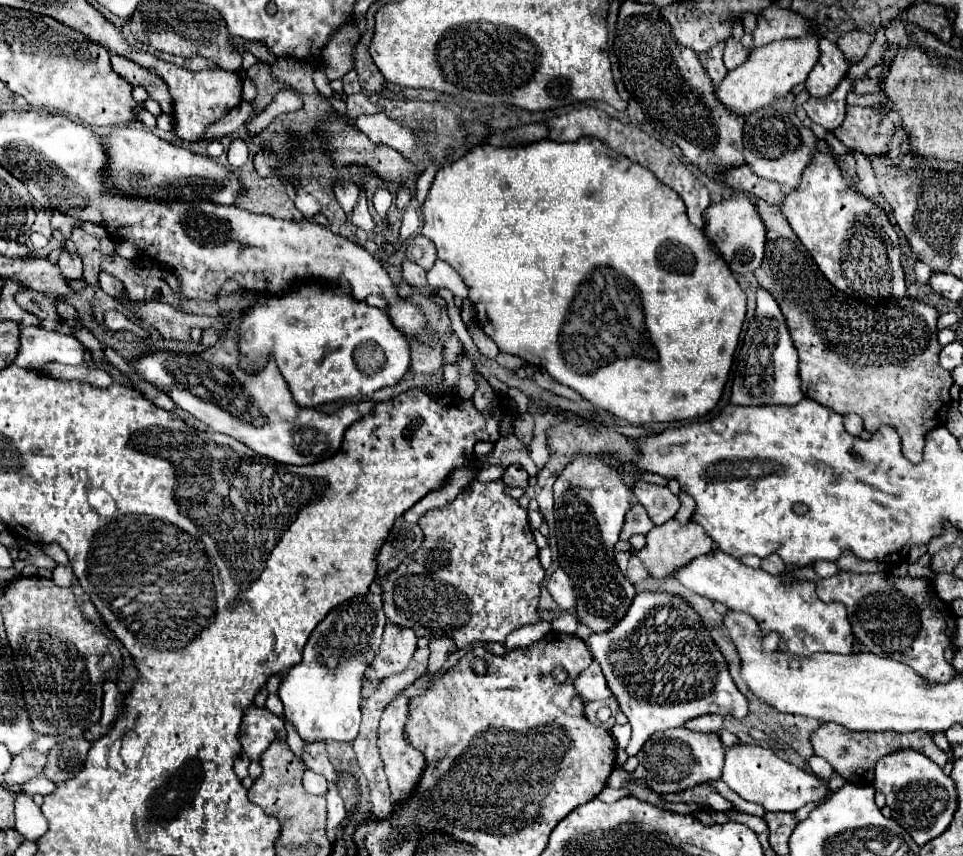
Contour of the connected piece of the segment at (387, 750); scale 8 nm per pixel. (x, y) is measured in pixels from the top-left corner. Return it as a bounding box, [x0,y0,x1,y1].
[378,695,424,805]

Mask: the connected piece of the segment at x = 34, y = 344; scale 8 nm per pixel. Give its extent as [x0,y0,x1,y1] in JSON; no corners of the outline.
[14,327,84,369]

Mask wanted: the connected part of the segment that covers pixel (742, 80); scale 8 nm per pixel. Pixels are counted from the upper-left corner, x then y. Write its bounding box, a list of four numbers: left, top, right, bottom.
[716,37,818,117]

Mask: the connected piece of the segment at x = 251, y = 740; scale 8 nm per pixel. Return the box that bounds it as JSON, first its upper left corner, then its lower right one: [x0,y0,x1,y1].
[240,705,286,761]

